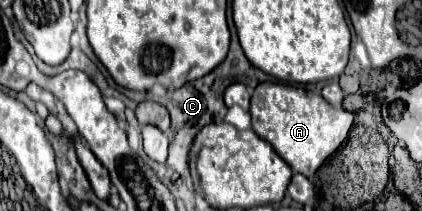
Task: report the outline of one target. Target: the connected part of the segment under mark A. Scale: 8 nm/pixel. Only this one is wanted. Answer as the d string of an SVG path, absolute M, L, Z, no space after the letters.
M263 82L251 96L253 130L267 140L293 172L314 176L317 168L345 142L354 122L354 114L331 106L321 94L291 88L285 84Z

